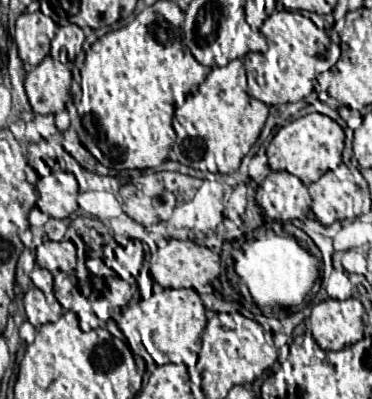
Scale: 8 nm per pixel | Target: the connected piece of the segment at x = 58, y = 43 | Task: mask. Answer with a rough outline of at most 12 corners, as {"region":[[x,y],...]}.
{"region":[[76,24],[59,27],[50,55],[63,64],[82,51],[85,34]]}

